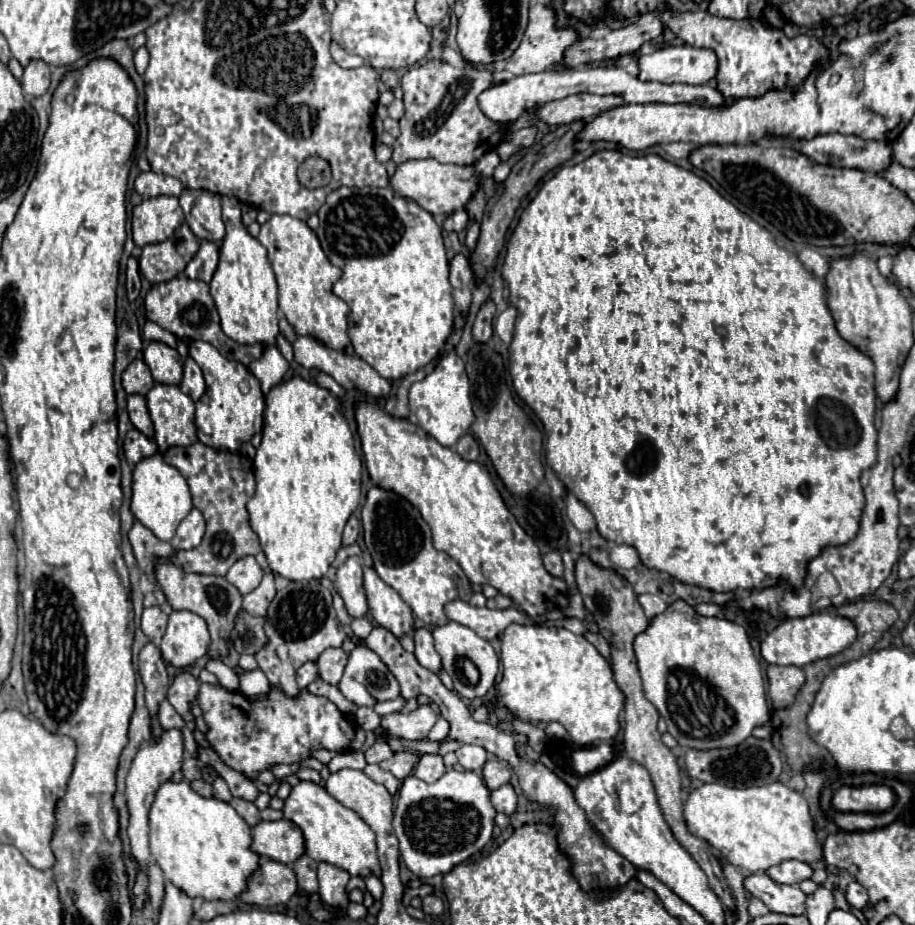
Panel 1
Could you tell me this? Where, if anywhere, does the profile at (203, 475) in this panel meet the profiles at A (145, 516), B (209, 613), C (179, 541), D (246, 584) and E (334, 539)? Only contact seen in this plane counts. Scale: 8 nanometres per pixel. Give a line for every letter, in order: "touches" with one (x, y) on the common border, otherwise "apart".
A: touches (182, 476)
B: touches (194, 572)
C: touches (202, 535)
D: touches (237, 560)
E: touches (247, 508)

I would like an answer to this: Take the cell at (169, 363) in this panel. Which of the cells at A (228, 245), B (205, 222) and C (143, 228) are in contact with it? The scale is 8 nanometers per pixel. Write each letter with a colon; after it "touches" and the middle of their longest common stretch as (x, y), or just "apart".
A: apart
B: apart
C: apart

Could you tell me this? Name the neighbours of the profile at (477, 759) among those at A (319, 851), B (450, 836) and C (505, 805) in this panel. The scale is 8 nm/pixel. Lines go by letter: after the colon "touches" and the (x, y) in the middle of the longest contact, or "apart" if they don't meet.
A: apart
B: touches (469, 770)
C: apart

